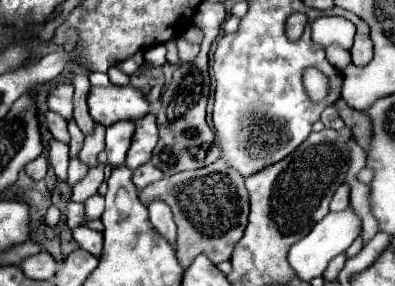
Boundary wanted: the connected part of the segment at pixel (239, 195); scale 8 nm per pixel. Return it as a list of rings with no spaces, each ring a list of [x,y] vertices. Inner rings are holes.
[[[218,159],[216,163],[202,169],[164,177],[140,191],[140,201],[144,205],[154,199],[162,199],[164,203],[168,203],[174,213],[174,221],[178,225],[176,249],[178,253],[182,253],[184,269],[200,253],[204,253],[214,265],[218,265],[220,261],[228,261],[248,223],[248,193],[244,187],[244,179],[224,159]]]

